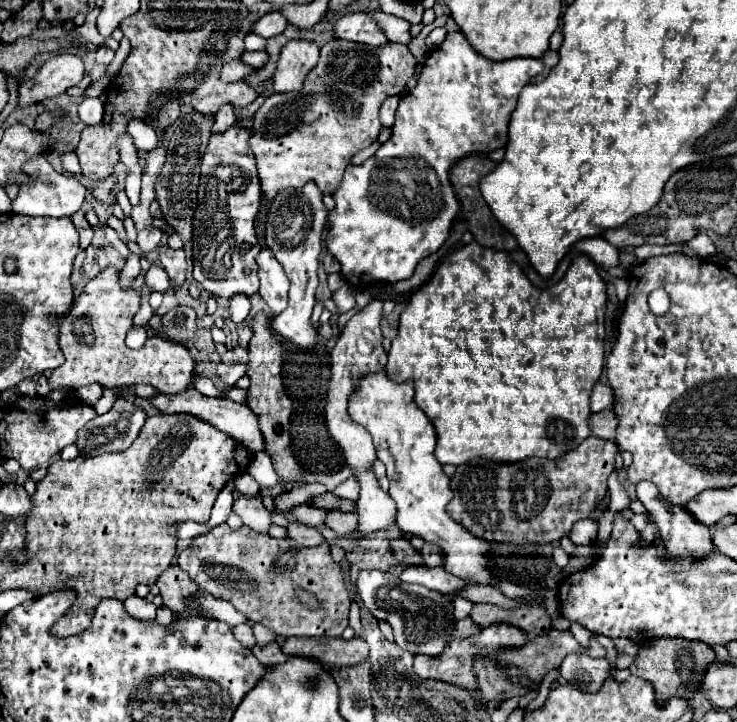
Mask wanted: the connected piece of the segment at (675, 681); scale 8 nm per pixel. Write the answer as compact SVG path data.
M656 637L648 639L648 645L640 647L634 663L630 665L630 673L650 681L656 689L658 701L664 701L674 695L690 699L698 691L702 673L712 661L716 661L714 649L708 647L704 641L680 639L680 637Z

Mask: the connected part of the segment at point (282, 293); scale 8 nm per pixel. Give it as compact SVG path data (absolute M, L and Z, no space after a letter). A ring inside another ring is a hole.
M264 247L258 255L258 277L262 299L274 315L282 313L288 305L288 277L268 247Z

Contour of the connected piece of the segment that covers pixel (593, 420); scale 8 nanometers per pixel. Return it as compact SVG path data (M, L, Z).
M612 407L590 415L590 429L592 429L592 435L596 435L596 437L604 437L604 439L614 441L616 425L618 425L618 421L612 413Z

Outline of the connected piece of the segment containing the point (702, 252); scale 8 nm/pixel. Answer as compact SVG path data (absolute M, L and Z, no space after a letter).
M700 233L700 235L692 237L690 241L686 241L686 243L682 243L682 245L688 245L690 249L698 251L698 255L700 255L700 257L710 257L710 255L714 255L714 253L716 253L716 247L714 247L712 239L710 239L706 233Z

